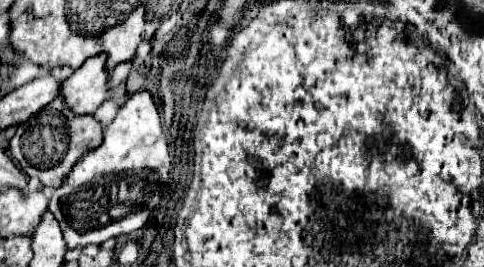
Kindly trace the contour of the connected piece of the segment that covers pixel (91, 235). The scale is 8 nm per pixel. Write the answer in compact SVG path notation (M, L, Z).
M143 90L143 92L137 92L137 94L133 94L133 96L131 96L131 98L129 98L121 108L119 108L115 120L105 128L101 146L97 146L95 150L87 152L87 154L79 160L79 164L77 164L77 166L75 166L75 168L65 176L65 182L63 182L59 188L53 190L53 196L51 196L51 200L49 200L49 212L57 218L61 230L63 230L63 234L65 234L67 250L85 248L85 246L89 246L89 244L103 244L103 242L109 240L109 238L115 238L115 236L121 236L121 234L129 234L129 232L133 232L133 230L137 230L137 228L143 228L145 222L149 220L151 208L157 204L157 198L155 198L155 196L159 196L159 194L157 194L157 188L163 186L163 182L167 180L169 172L171 172L171 158L169 158L169 148L167 148L165 134L163 134L163 130L161 130L161 116L159 116L159 112L157 112L157 106L155 106L151 94L145 92L145 90Z

